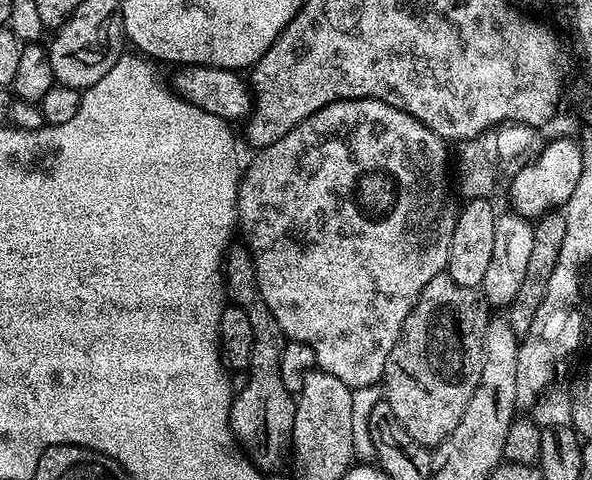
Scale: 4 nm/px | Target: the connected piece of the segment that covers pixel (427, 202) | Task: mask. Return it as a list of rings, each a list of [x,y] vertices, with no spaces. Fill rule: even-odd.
[[[360,97],[354,101],[336,101],[299,123],[283,139],[268,145],[266,149],[254,152],[237,192],[237,220],[239,233],[243,238],[257,272],[257,286],[263,295],[263,303],[275,315],[275,323],[285,332],[286,338],[299,343],[307,343],[315,351],[316,368],[343,379],[350,389],[376,385],[384,378],[387,359],[391,347],[397,345],[403,331],[407,315],[415,307],[423,287],[435,279],[435,275],[446,272],[449,263],[451,235],[455,231],[457,209],[449,206],[445,198],[445,145],[438,133],[433,133],[423,123],[419,123],[401,107],[391,107],[370,97]]]

